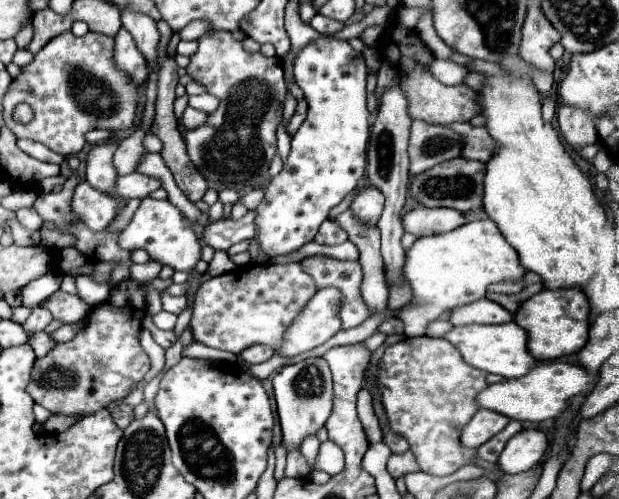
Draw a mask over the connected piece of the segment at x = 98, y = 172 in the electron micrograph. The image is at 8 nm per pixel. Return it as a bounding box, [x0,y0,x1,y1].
[86,140,128,212]

